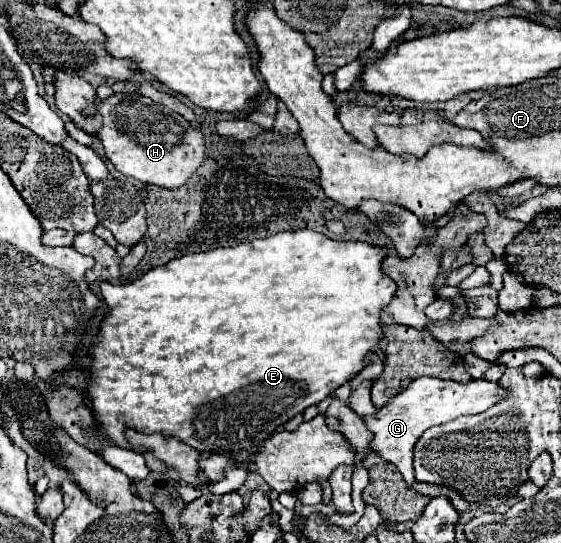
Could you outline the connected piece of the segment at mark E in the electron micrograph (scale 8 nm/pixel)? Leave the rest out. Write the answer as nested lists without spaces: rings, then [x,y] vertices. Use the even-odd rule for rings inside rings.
[[[304,228],[294,232],[280,232],[280,234],[254,240],[254,242],[244,242],[234,248],[216,248],[210,252],[194,254],[194,256],[174,258],[170,264],[152,268],[142,278],[130,284],[114,286],[110,282],[102,282],[100,290],[106,300],[108,314],[100,322],[98,336],[90,348],[92,364],[86,368],[86,374],[90,380],[86,386],[88,402],[94,414],[94,420],[98,424],[98,430],[114,446],[128,448],[140,454],[144,454],[144,448],[136,448],[128,442],[126,428],[132,428],[142,434],[158,432],[158,434],[164,434],[166,438],[172,436],[172,438],[178,438],[182,444],[188,444],[190,448],[198,452],[208,452],[208,454],[226,454],[226,456],[240,458],[244,456],[244,452],[258,448],[258,444],[266,440],[266,436],[270,436],[274,430],[284,426],[294,414],[304,412],[308,406],[322,402],[342,382],[348,382],[354,374],[358,374],[366,366],[364,362],[366,354],[370,354],[382,338],[380,312],[390,302],[396,288],[396,284],[388,276],[384,276],[380,270],[382,258],[384,258],[382,250],[372,244],[330,240],[324,234]]]

